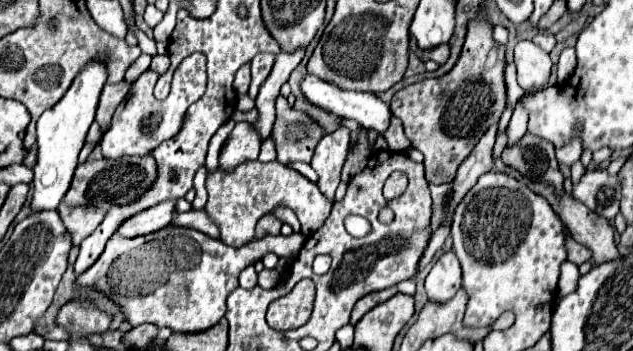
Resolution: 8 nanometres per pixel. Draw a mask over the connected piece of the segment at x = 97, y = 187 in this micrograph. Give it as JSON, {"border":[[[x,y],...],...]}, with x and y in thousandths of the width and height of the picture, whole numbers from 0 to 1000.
{"border":[[[196,444],[186,456],[148,456],[148,462],[133,462],[120,479],[114,530],[107,553],[101,558],[101,581],[107,587],[142,587],[142,593],[158,593],[171,604],[180,587],[199,587],[215,575],[231,541],[243,530],[250,507],[250,473],[246,456],[234,444]]]}

